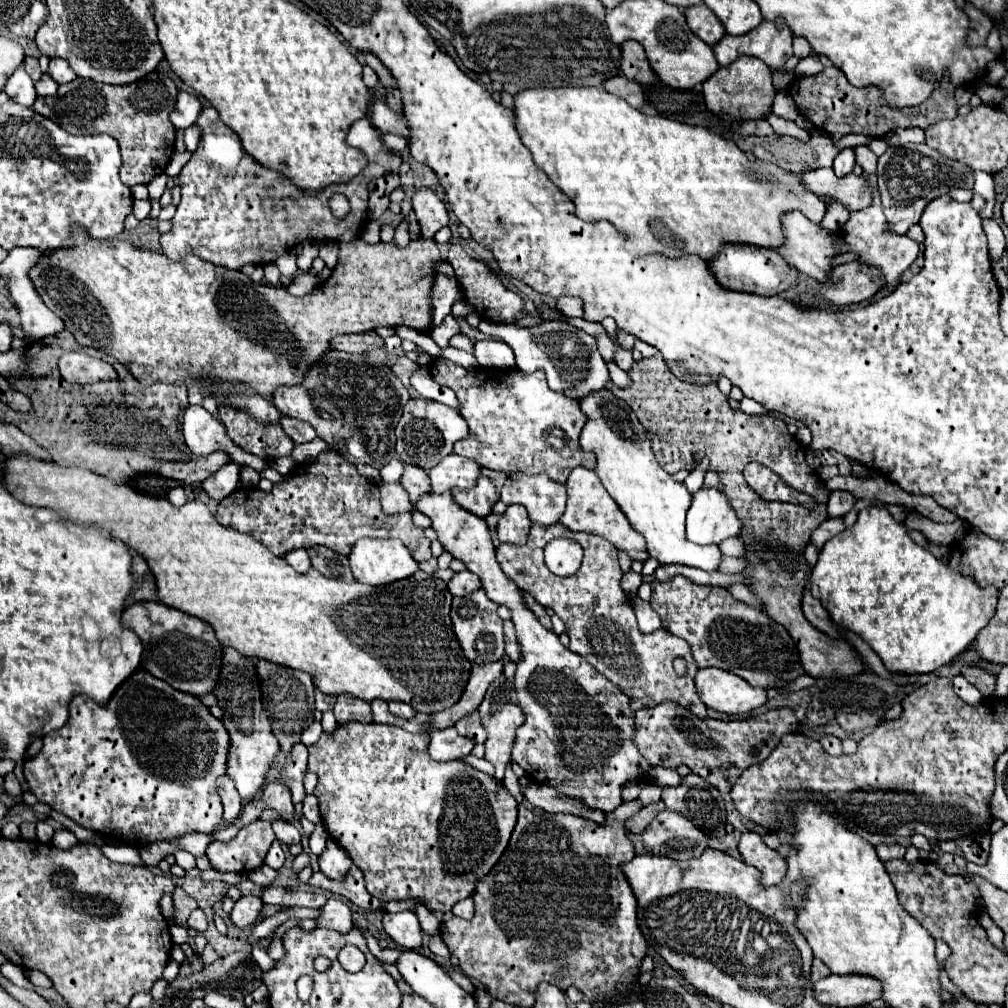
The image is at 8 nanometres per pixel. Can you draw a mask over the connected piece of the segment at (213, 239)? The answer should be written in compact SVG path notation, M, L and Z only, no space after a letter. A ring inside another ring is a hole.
M214 107L202 109L194 125L200 129L200 143L178 175L182 201L172 219L172 229L160 237L162 253L172 261L196 255L226 269L240 269L246 263L272 263L304 239L352 241L360 237L368 219L368 183L376 177L398 173L402 165L398 155L390 155L384 149L380 131L368 119L362 119L350 129L348 143L368 155L368 167L350 183L306 195L298 187L292 187L284 175L258 165L244 153L238 135L220 121ZM334 193L346 195L352 205L352 211L344 219L336 219L328 207L328 199Z

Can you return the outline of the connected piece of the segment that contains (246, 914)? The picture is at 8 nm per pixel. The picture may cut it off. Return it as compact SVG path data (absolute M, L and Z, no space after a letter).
M246 895L236 901L236 905L230 913L230 919L236 927L250 927L250 925L254 925L260 909L262 909L262 899Z

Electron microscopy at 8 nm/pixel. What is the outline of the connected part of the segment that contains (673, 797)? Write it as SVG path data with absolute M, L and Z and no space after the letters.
M694 773L682 777L678 787L664 787L662 801L670 811L676 811L700 827L708 837L726 835L726 809L716 787Z

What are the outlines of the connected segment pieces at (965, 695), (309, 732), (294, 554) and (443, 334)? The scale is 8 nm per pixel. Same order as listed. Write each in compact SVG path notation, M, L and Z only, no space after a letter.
M962 675L954 677L954 689L958 691L958 695L960 695L966 703L980 703L980 701L982 701L982 693L980 693L974 685L970 685Z
M314 721L310 727L306 727L306 729L302 731L302 743L304 743L306 747L310 747L310 745L314 745L314 743L318 741L320 735L322 735L322 725L320 725L318 721Z
M294 549L294 551L290 551L284 559L286 559L298 573L308 573L310 567L312 567L306 549Z
M448 315L440 327L432 329L430 335L432 335L432 339L434 339L440 347L444 347L444 345L448 343L448 339L450 339L452 335L456 335L456 333L460 333L460 325L458 325L458 321L456 321L452 315Z

